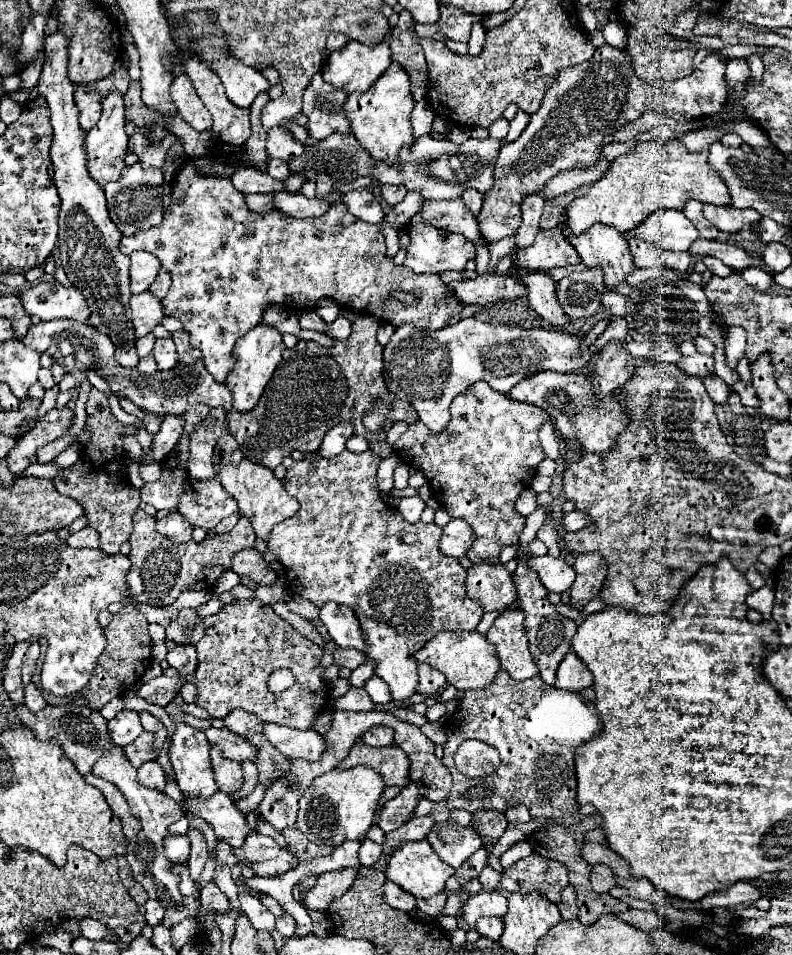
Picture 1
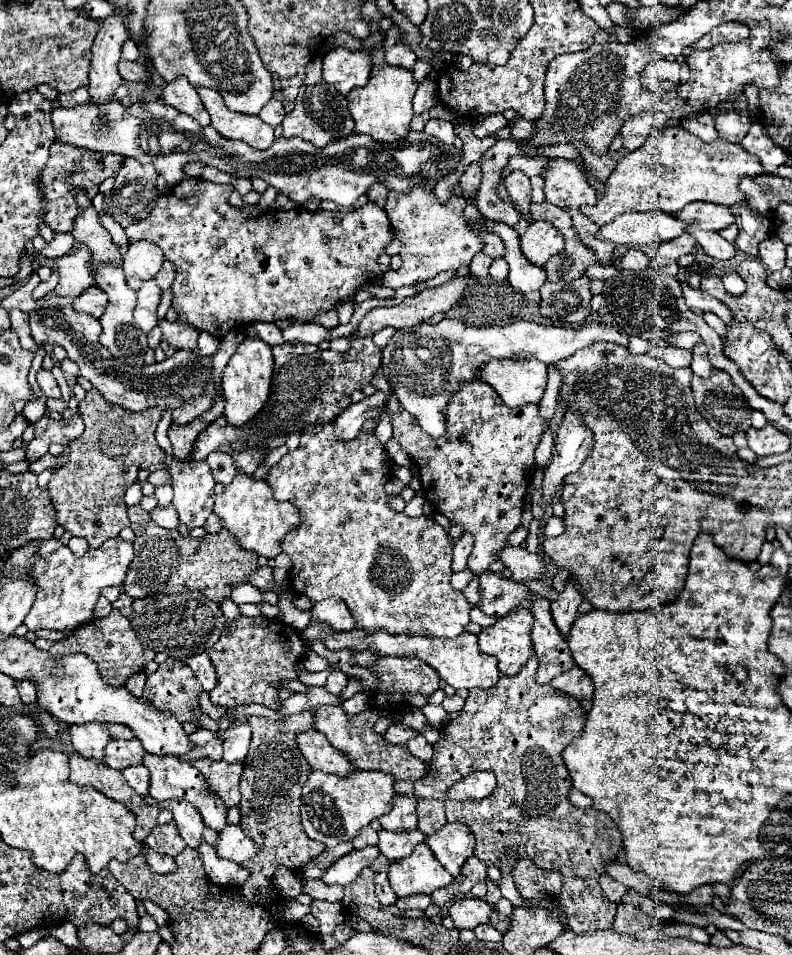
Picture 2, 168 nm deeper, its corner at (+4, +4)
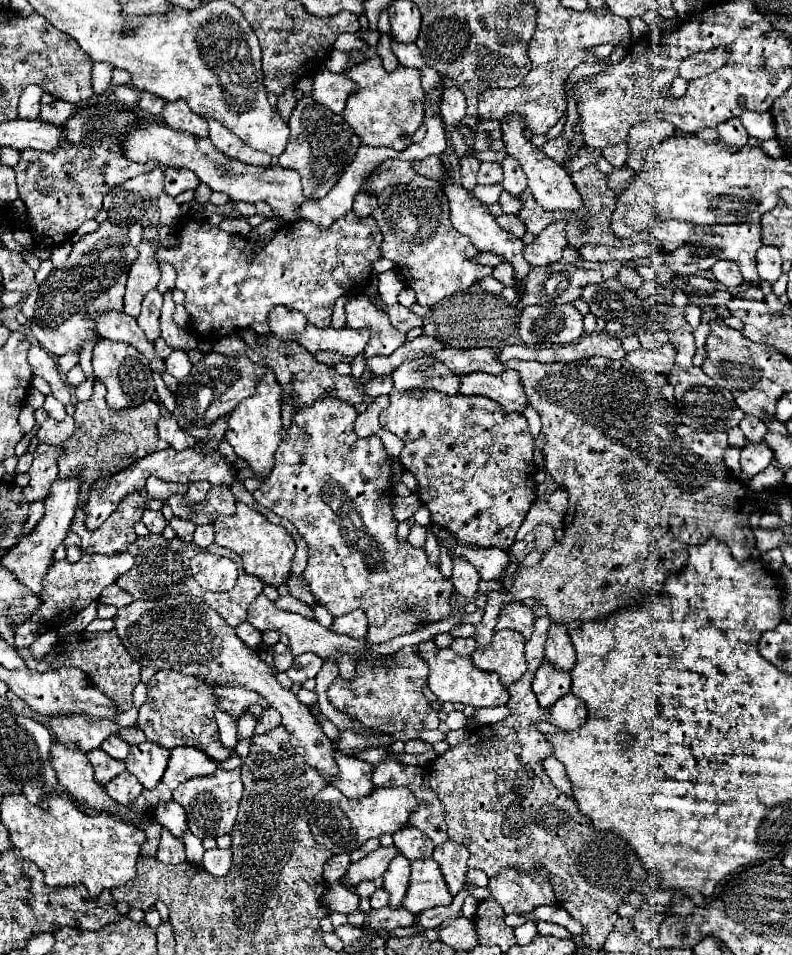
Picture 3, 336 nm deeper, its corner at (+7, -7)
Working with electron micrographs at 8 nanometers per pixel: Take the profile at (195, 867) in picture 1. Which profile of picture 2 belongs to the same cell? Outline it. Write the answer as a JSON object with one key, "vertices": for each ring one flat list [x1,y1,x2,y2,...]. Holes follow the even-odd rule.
{"vertices":[[172,799,172,803,160,803,160,809,172,811,172,821,176,823,186,845,192,849,198,849,202,831,204,831,204,821,202,821,202,815,196,811,196,807,192,807,192,803]]}

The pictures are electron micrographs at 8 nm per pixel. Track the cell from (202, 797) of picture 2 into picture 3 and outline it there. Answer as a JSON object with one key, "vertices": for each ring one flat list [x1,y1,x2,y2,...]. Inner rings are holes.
{"vertices":[[143,742,135,744,129,750,129,756,125,758,127,770,147,788,153,790,157,782,161,782,161,774,165,772,169,762,169,750,155,742]]}

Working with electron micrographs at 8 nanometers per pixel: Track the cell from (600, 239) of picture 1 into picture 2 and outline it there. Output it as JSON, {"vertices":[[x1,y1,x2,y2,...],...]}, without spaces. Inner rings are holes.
{"vertices":[[550,159,550,163,546,165,546,169,542,171,542,177,544,177,544,195,546,195,546,201,556,205,556,207,562,207,564,211,570,213,572,221,574,221,574,227,578,229,578,235,582,239,582,243,586,247,590,247,602,265,608,265,610,259,612,259,612,251,614,251,614,243,608,243,608,241,600,241,596,239,596,231,600,229,596,223,590,221,590,217,586,217,580,209,582,205,596,205,596,191,586,183,586,177,584,177,584,171,582,167,576,163,576,161,568,161,568,159]]}

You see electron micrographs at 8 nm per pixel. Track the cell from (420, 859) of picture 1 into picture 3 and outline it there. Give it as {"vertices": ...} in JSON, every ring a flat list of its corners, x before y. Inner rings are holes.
{"vertices":[[421,858,411,862,411,880,403,898,403,908,411,914,419,914,427,908,451,904,453,894,447,890,441,868,433,858]]}

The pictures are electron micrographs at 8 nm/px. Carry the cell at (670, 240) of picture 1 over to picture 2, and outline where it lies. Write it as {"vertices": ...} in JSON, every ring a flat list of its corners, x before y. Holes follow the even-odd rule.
{"vertices":[[648,211,648,213,624,213,616,217,610,225,600,227,598,235,604,241,632,243,632,245,654,245,668,243,684,233,684,223,668,213]]}

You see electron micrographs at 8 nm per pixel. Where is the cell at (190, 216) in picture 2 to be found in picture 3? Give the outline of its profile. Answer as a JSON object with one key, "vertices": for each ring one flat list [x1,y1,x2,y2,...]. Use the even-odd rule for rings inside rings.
{"vertices":[[349,212,345,218,335,220,329,228,321,228,309,220,279,224,277,234,271,240,267,240,267,244,263,244,261,250,253,252,253,260,245,258,245,252,249,250,249,246,253,246,251,242,247,242,243,236,223,232,219,230,219,226,211,226,207,218,199,218,197,214,185,214,183,220,177,224,175,234,179,246,165,248,159,240,155,224,143,228,143,240,155,244,157,262,169,262,177,270,175,286,185,292,185,306,191,318,191,330,195,330,197,338,203,342,213,342,217,340,217,336,223,338,233,334,233,330,243,328,253,328,257,334,269,336,271,334,269,312,279,304,291,310,299,310,307,318,307,322,317,328,331,326,331,314,337,298,348,294,362,294,364,293,362,290,368,287,372,264,381,257,383,242,383,234,377,222,371,216,361,218,353,212]]}

